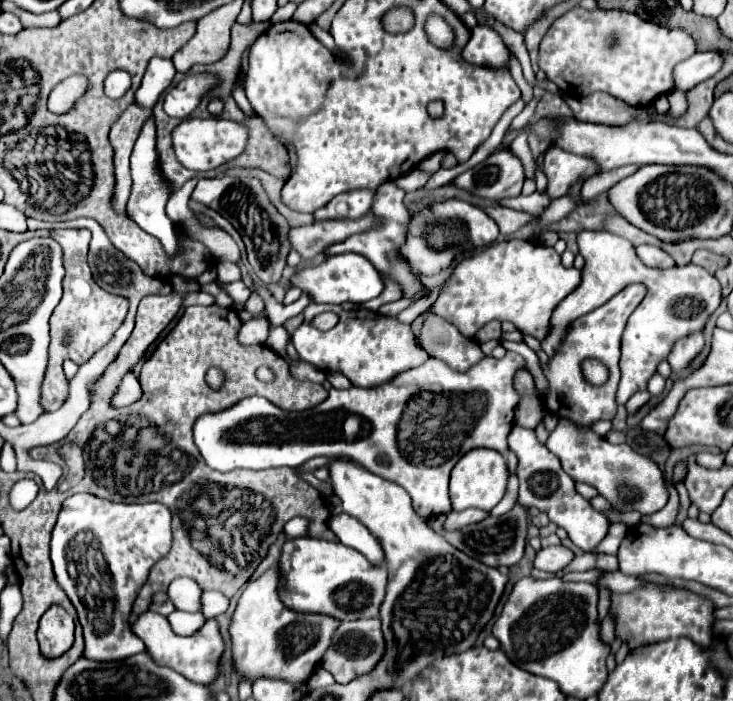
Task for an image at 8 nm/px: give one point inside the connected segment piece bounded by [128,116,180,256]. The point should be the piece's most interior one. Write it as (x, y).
(149, 194)

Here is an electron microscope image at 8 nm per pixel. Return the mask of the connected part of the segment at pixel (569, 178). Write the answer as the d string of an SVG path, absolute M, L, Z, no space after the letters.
M550 146L544 152L542 170L548 176L548 188L546 188L548 196L562 198L576 178L580 176L590 178L592 174L598 172L598 166L590 162L588 158L564 152L562 148L556 148L556 146Z

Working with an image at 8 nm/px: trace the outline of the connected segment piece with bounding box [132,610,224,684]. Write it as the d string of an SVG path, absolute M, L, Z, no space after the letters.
M148 610L140 614L140 618L132 624L132 632L146 644L146 650L156 660L156 664L168 666L198 684L208 684L218 676L218 660L224 650L224 644L218 632L218 624L214 620L208 620L194 636L178 636L172 632L166 616Z

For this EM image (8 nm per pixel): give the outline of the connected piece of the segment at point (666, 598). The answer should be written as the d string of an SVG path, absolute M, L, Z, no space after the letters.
M646 586L642 590L620 596L612 594L612 612L616 614L616 636L628 642L630 648L634 648L636 644L660 642L678 636L688 636L694 642L708 646L712 642L710 636L710 626L714 620L712 610L714 610L712 602L686 588L660 590L656 586Z

